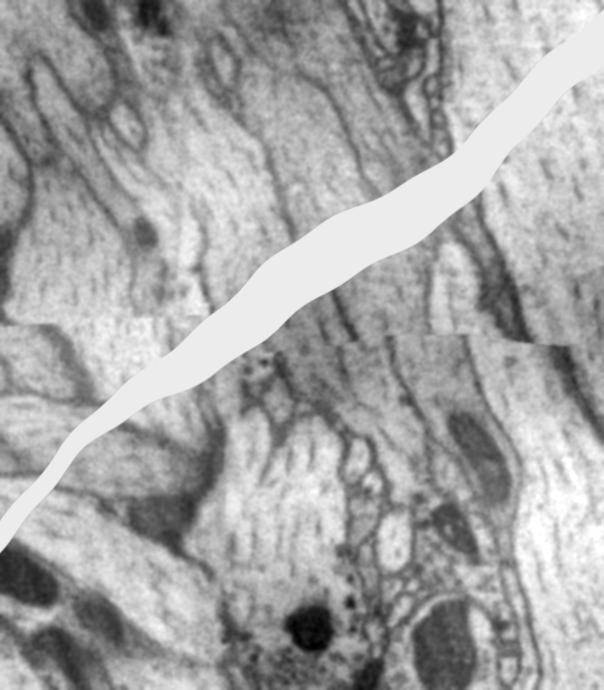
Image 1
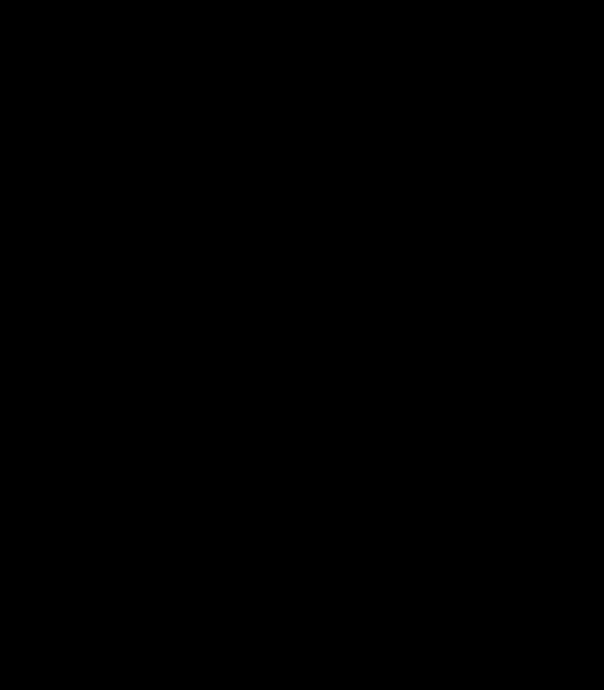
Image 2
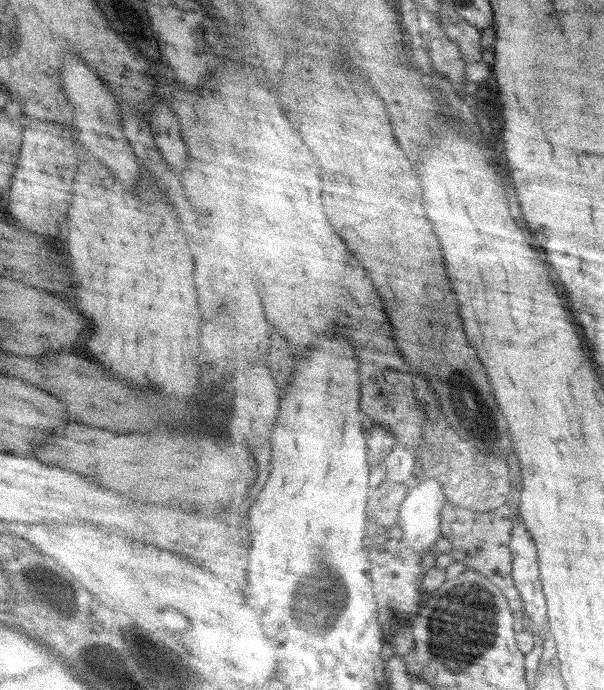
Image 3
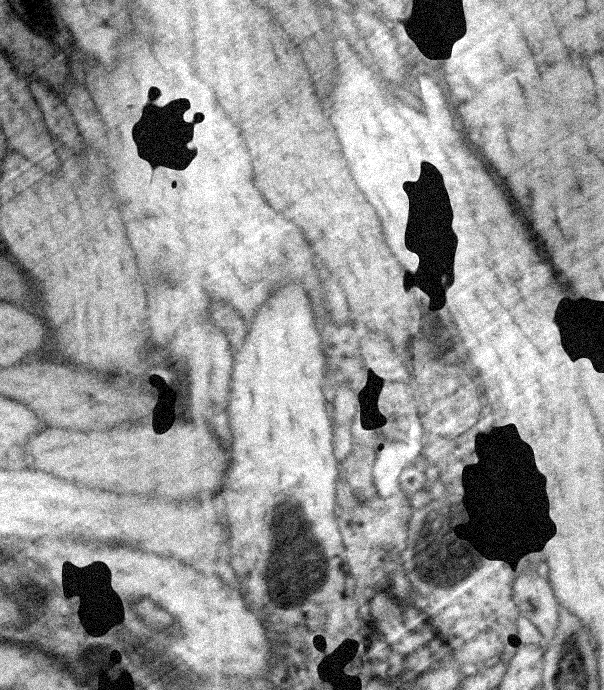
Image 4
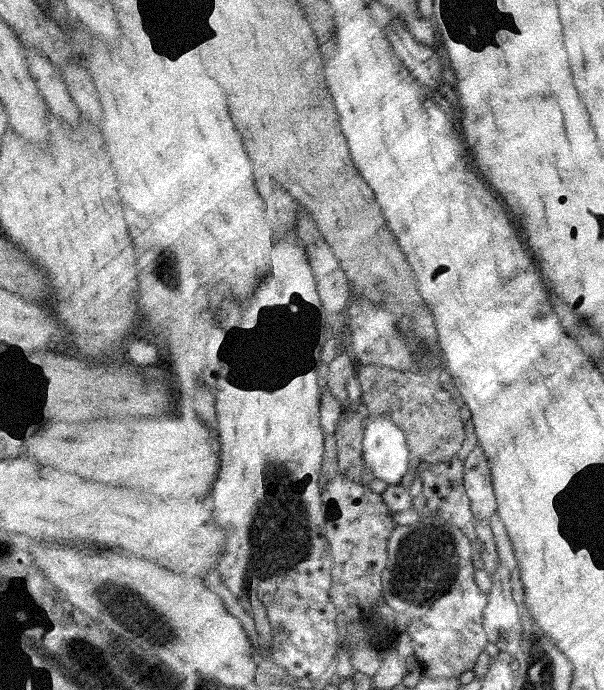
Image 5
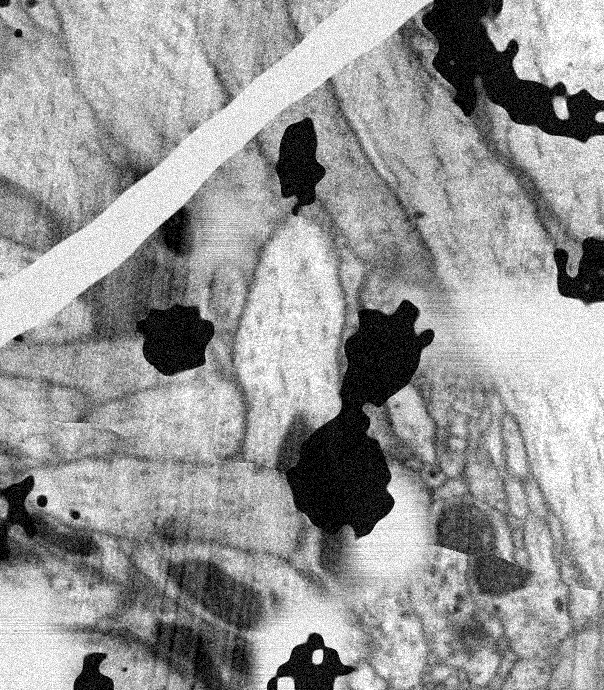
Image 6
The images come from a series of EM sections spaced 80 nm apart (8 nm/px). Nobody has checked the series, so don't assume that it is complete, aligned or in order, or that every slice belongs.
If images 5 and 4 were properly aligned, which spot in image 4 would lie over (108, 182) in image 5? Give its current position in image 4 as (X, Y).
(105, 186)

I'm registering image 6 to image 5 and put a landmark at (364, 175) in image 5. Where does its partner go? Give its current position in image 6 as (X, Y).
(374, 165)

